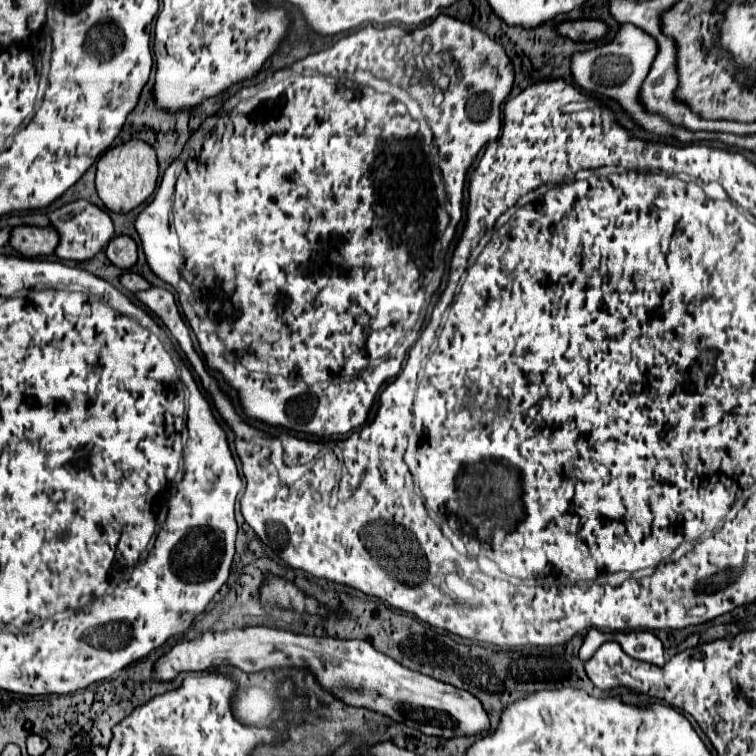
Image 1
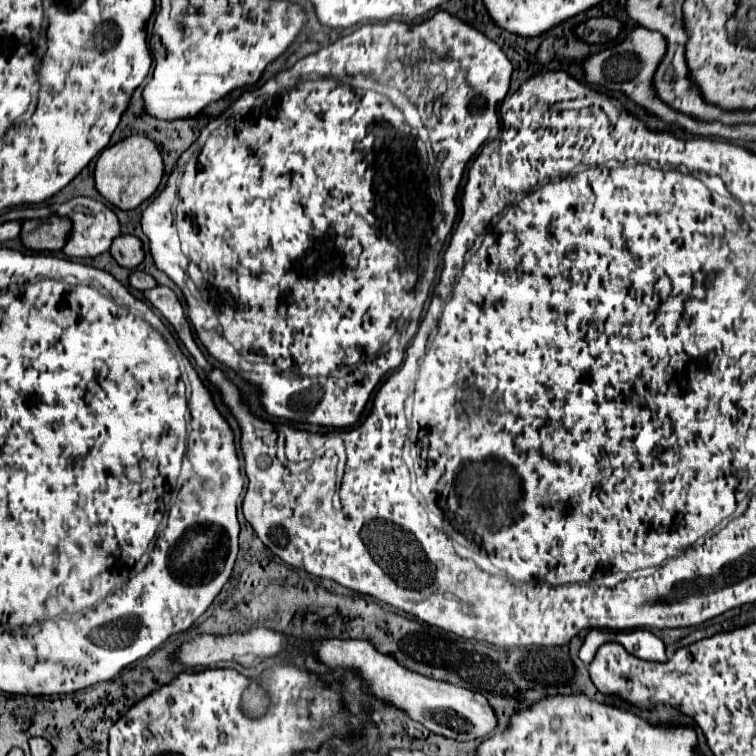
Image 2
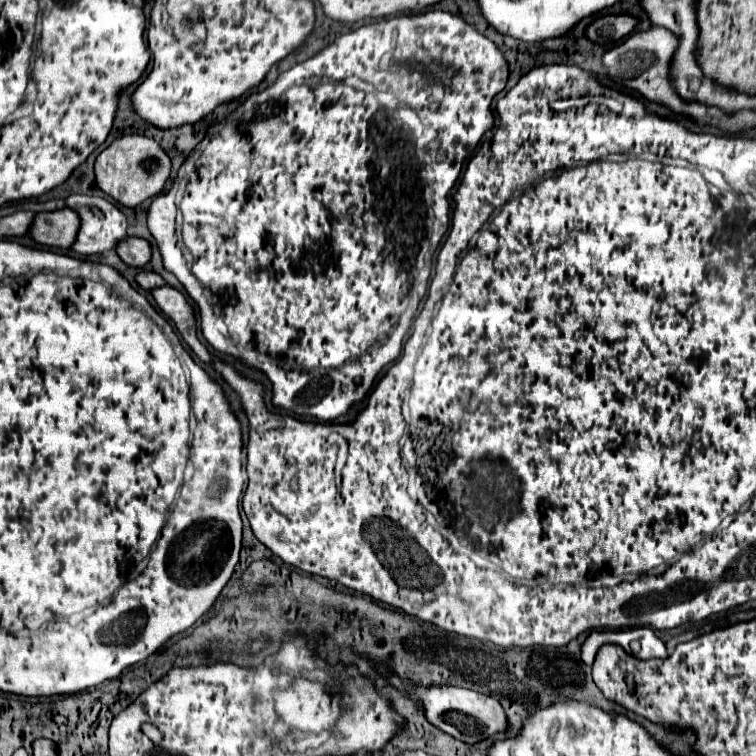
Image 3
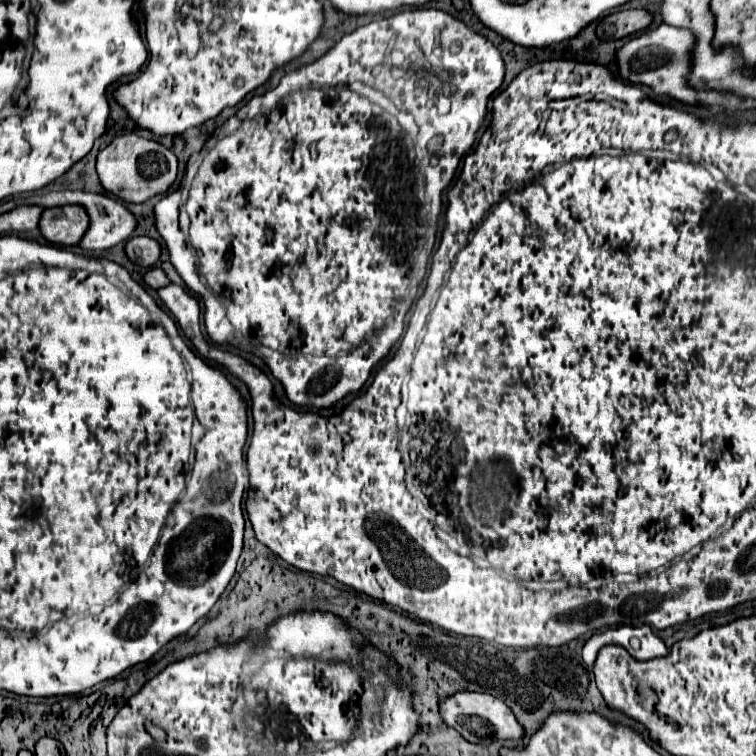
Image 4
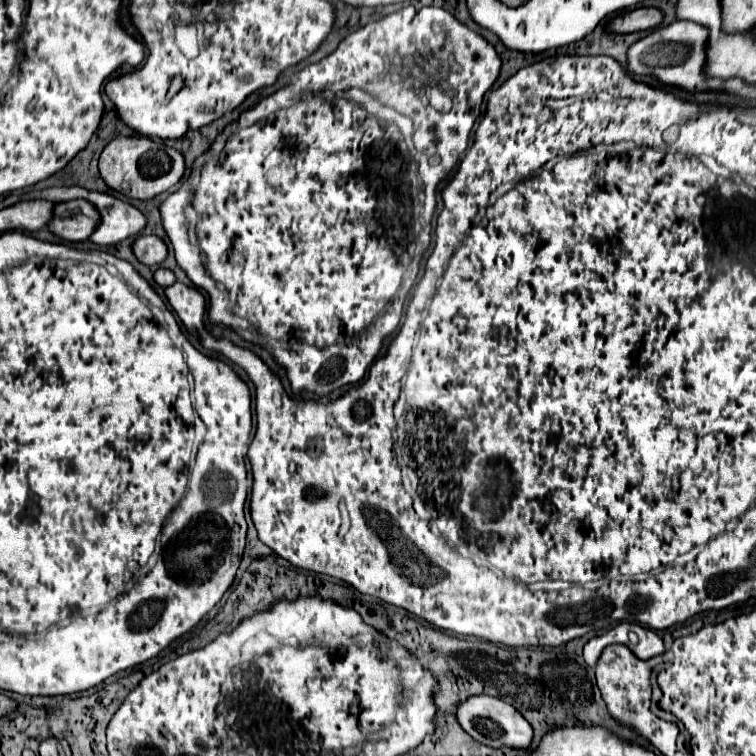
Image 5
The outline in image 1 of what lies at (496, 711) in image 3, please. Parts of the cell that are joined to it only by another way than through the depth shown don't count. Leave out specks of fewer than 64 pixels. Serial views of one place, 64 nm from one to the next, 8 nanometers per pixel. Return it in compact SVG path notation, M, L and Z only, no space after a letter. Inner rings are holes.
M266 626L228 630L228 632L204 632L200 638L178 642L168 654L164 654L154 670L156 680L172 680L182 670L210 670L216 664L236 666L244 672L258 672L264 668L280 666L304 666L310 668L320 684L334 692L350 706L362 706L390 716L396 722L406 722L412 728L428 736L472 736L490 730L490 718L482 702L468 690L460 690L452 684L434 680L426 674L412 672L380 654L366 640L338 640L294 634L286 630L274 630Z

